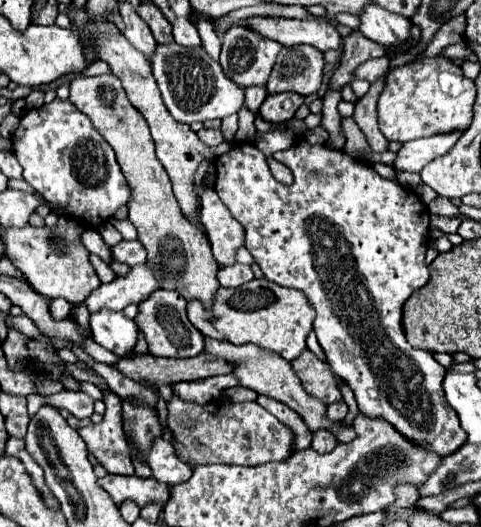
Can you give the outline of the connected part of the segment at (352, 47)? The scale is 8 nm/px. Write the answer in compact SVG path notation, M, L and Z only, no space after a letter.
M354 30L352 34L348 34L344 38L344 56L336 68L336 72L332 74L330 86L334 86L336 90L340 90L344 84L352 82L352 72L358 64L370 60L370 58L378 58L384 56L384 46L368 40L360 30Z

